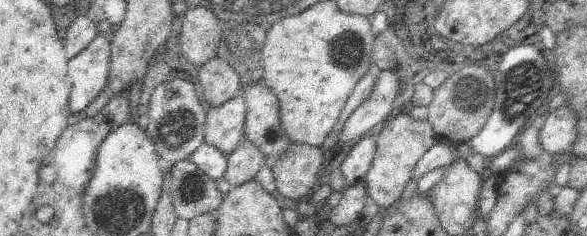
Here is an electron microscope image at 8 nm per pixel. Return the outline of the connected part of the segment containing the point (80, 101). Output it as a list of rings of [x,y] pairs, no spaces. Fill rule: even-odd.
[[[98,33],[73,59],[68,60],[71,78],[70,113],[83,111],[105,87],[110,70],[110,34]]]

